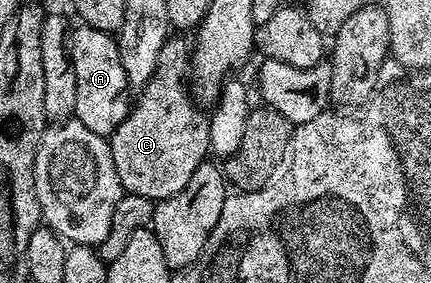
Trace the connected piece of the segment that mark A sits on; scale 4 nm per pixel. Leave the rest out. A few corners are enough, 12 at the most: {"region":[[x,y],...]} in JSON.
{"region":[[71,33],[73,117],[108,138],[131,90],[114,34]]}

